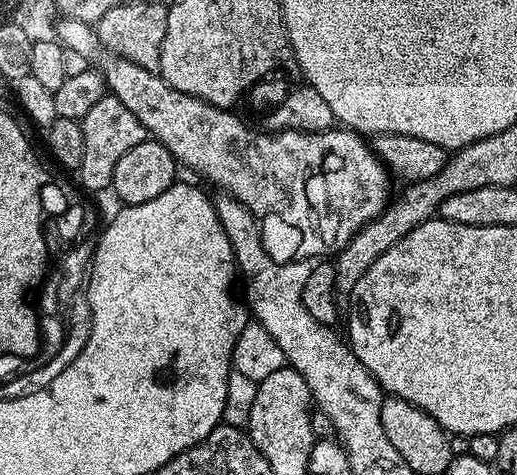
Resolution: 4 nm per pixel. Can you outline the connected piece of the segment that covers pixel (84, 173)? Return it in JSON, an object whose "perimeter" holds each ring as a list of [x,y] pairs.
{"perimeter":[[[111,93],[104,96],[93,105],[90,113],[80,124],[82,137],[86,141],[86,149],[82,152],[82,165],[78,172],[80,183],[88,191],[107,192],[112,185],[114,169],[118,165],[119,159],[123,157],[134,145],[142,145],[145,139],[149,138],[148,130],[118,101],[118,97]]]}

